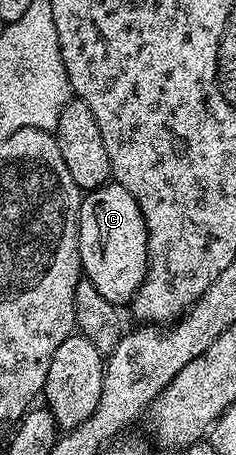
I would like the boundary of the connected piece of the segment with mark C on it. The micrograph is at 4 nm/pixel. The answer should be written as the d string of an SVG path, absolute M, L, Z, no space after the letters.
M107 183L99 187L99 189L89 190L89 192L83 196L80 215L78 216L78 246L80 247L80 259L82 260L82 272L85 280L90 281L92 287L96 287L96 291L100 291L100 295L104 295L104 299L108 299L108 303L122 307L125 306L125 301L126 304L133 302L136 291L140 287L140 283L144 283L146 264L148 263L148 243L146 242L146 224L144 223L144 215L136 203L136 199L132 195L128 195L128 191L124 191L124 187L120 187L116 183Z

